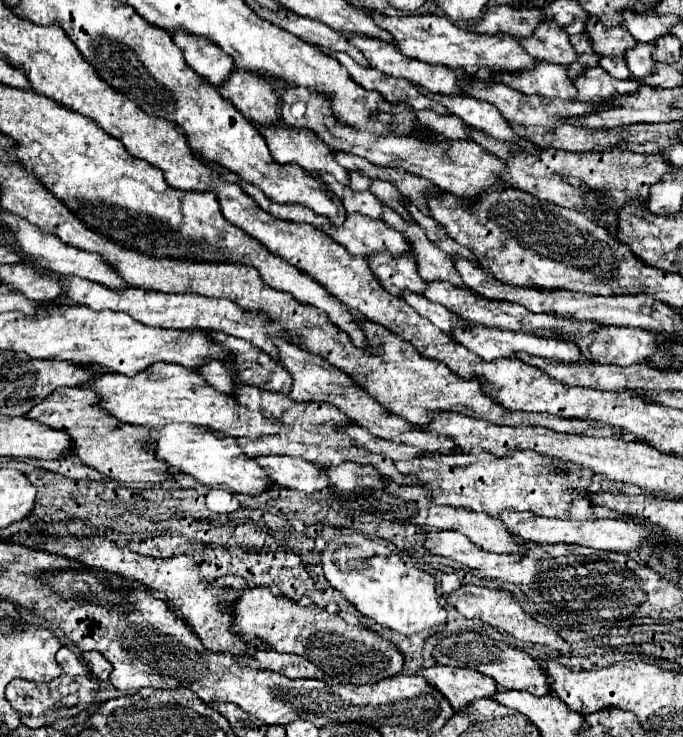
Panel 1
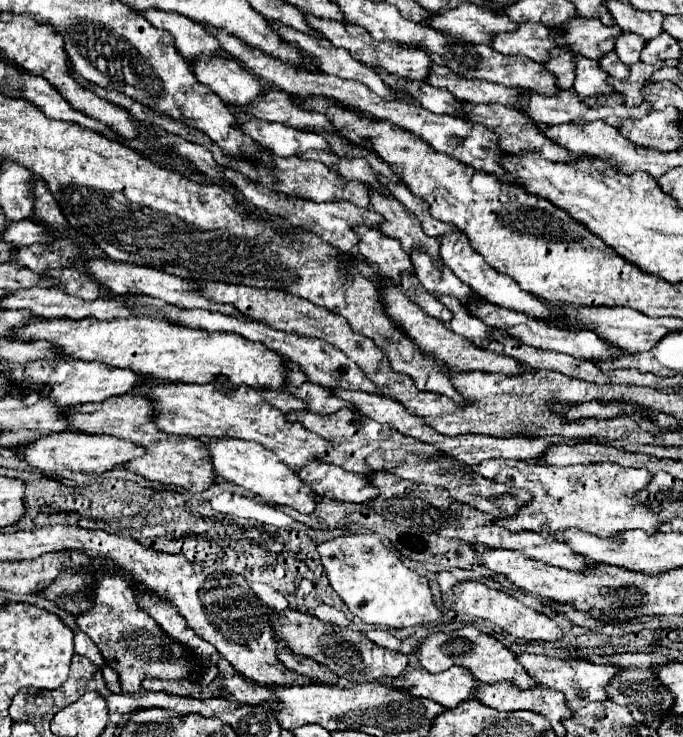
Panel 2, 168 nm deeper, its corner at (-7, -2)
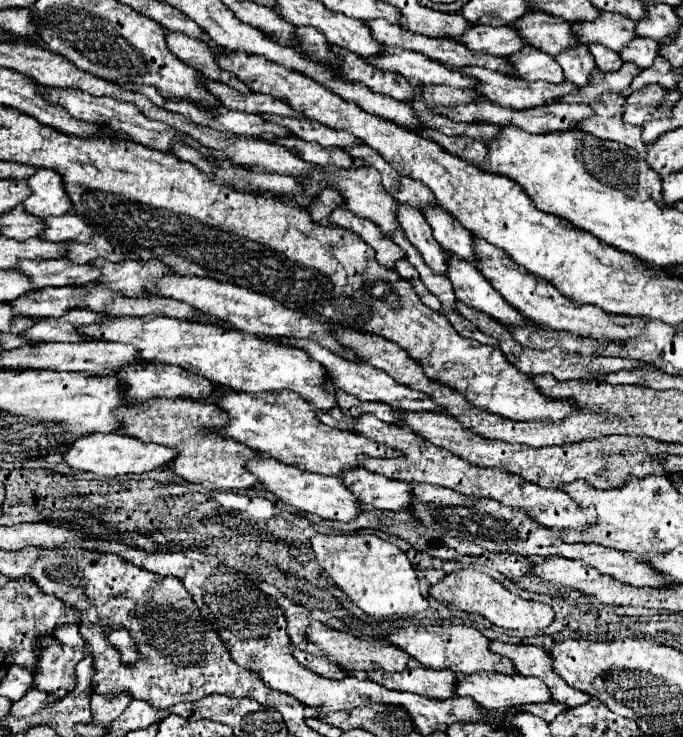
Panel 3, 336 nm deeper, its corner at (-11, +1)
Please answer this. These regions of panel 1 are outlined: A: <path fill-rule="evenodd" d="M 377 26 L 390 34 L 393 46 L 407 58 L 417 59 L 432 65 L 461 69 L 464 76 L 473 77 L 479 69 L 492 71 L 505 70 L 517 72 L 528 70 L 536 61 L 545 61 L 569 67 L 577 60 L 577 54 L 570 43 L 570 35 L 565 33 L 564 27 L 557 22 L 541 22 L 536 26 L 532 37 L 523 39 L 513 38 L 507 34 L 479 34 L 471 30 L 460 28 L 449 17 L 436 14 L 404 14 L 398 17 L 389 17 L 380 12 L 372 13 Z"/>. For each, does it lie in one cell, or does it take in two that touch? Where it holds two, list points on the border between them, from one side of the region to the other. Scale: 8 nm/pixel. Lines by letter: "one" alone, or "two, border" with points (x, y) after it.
A: two, border (519, 39), (518, 42), (536, 60)

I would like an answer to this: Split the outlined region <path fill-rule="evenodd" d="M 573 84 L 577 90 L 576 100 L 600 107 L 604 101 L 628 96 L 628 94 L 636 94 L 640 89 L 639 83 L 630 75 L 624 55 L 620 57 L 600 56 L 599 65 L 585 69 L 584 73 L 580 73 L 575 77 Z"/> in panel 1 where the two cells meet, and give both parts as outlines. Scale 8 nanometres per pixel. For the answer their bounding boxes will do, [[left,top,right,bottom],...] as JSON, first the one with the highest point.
[[599,55,631,80],[573,65,640,107]]

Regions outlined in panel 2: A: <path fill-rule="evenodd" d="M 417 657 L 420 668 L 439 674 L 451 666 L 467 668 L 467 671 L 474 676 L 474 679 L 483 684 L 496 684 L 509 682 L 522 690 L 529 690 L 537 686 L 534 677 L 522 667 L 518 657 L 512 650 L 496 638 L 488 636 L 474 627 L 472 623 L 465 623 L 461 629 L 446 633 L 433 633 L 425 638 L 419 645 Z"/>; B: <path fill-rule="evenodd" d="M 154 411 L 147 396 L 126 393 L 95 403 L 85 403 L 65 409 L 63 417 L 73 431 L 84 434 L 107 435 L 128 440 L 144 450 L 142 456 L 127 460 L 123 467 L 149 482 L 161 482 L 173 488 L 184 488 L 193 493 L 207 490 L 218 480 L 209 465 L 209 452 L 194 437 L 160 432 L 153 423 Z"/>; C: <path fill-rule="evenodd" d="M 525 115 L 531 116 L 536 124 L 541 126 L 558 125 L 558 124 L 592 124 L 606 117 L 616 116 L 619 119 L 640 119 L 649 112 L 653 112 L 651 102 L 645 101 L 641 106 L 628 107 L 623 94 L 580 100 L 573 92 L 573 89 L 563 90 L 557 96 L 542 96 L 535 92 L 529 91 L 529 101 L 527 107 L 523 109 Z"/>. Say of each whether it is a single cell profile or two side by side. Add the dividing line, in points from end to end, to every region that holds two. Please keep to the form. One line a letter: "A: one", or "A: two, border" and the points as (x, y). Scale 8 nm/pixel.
A: one
B: one
C: one

